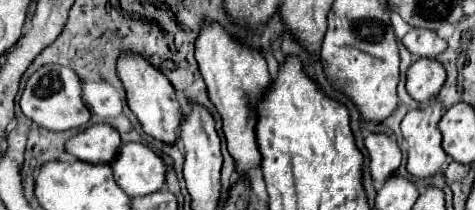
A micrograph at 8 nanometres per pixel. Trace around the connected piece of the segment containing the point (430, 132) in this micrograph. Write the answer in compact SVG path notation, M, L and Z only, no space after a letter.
M436 99L422 111L408 111L402 121L402 135L408 143L406 169L414 179L428 179L442 171L446 163L446 153L442 149L442 133L438 123L442 119L442 107Z

